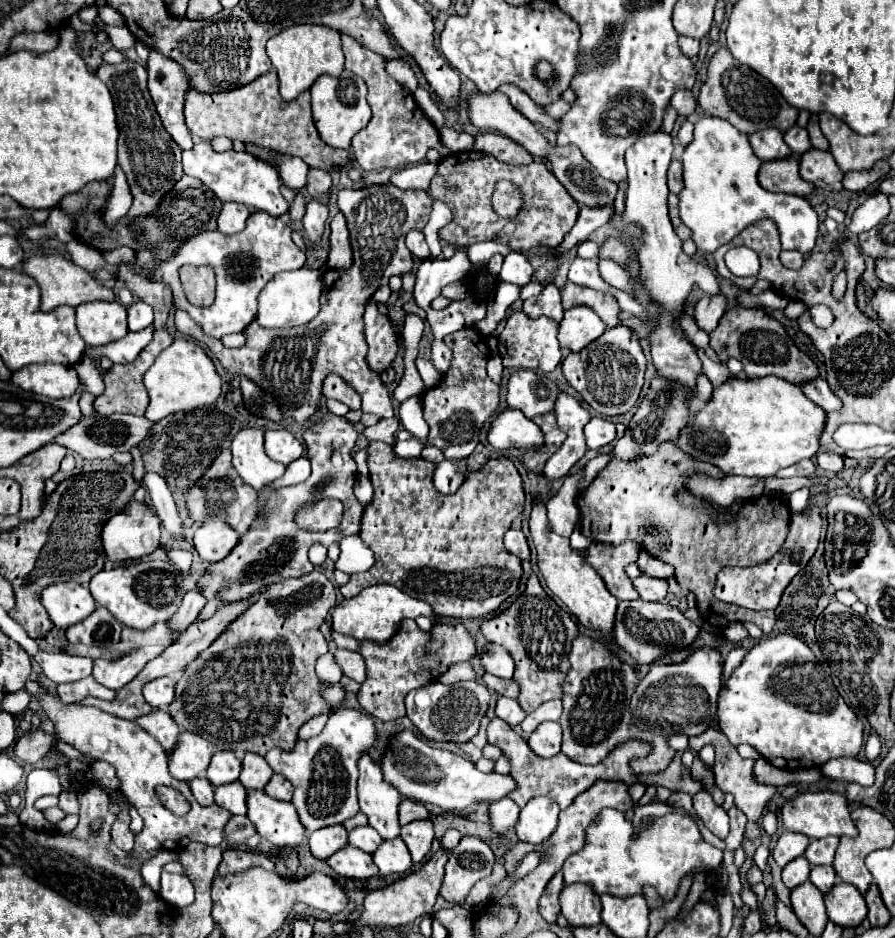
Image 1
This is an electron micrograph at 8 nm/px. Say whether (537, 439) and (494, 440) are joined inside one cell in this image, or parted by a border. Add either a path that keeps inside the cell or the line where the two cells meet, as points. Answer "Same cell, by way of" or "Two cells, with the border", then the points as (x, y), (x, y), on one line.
Same cell, by way of (512, 433)

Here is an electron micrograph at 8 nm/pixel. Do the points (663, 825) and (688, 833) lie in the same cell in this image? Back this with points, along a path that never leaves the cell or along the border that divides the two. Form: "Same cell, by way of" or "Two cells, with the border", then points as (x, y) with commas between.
Same cell, by way of (676, 833)

